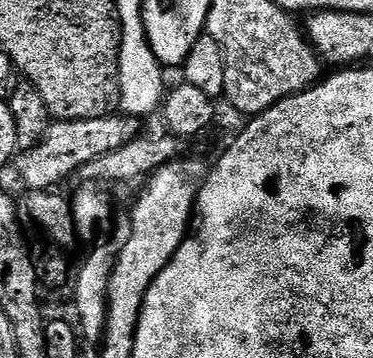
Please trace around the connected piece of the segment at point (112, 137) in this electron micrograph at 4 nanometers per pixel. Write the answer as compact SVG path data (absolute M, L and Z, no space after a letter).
M126 115L80 121L52 120L49 131L41 139L41 143L18 154L19 177L27 184L28 190L59 187L66 177L74 178L79 169L85 167L85 163L93 163L93 159L109 155L109 151L117 151L117 147L125 147L135 137L140 136L139 125L140 118Z

